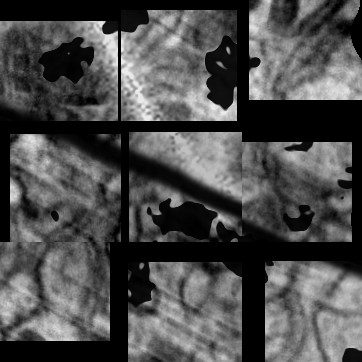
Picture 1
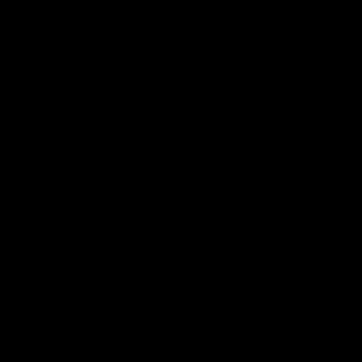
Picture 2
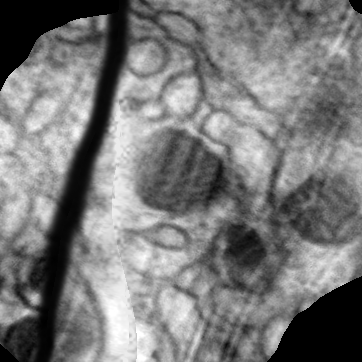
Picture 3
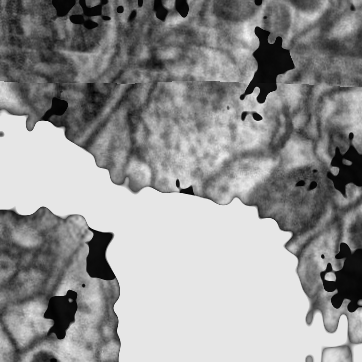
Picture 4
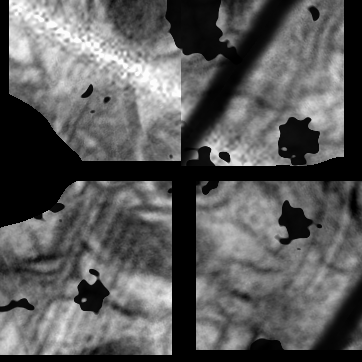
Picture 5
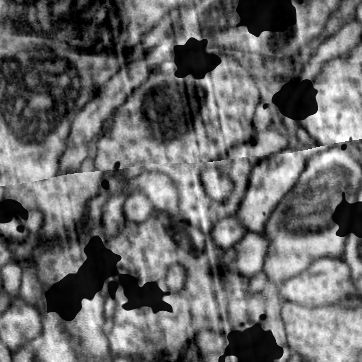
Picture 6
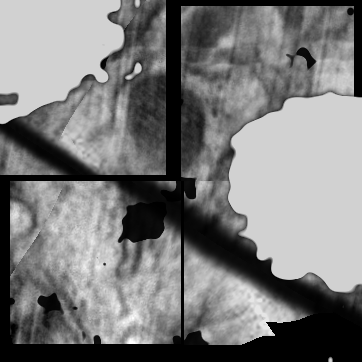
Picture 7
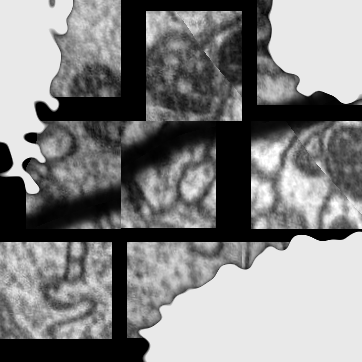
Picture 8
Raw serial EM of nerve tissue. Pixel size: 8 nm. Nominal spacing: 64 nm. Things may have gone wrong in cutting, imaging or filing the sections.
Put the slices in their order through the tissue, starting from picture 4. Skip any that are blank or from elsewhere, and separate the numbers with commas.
4, 1, 6, 5, 7, 8, 3

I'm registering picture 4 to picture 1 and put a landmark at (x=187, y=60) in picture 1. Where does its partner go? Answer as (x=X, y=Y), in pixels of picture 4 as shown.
(x=193, y=37)

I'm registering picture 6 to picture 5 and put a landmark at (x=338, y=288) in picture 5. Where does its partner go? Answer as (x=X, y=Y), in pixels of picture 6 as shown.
(x=220, y=319)

